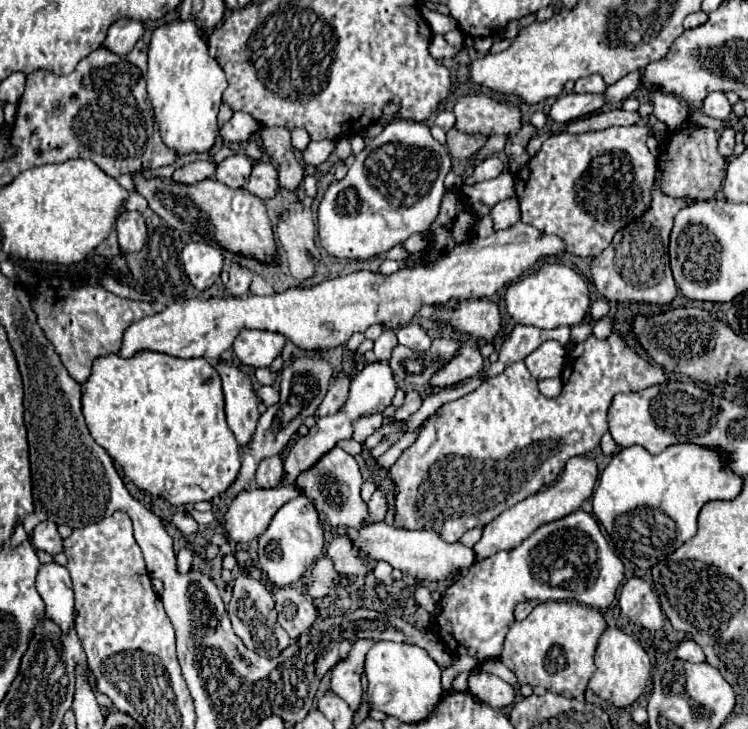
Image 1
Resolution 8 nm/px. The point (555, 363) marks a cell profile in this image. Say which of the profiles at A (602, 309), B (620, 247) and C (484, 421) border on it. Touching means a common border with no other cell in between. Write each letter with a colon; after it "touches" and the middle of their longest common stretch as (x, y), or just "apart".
A: apart
B: apart
C: touches (529, 371)

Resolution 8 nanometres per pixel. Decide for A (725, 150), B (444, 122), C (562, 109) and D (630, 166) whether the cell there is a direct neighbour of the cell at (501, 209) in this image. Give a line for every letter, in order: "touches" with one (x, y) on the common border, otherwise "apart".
A: apart
B: apart
C: apart
D: touches (519, 206)

